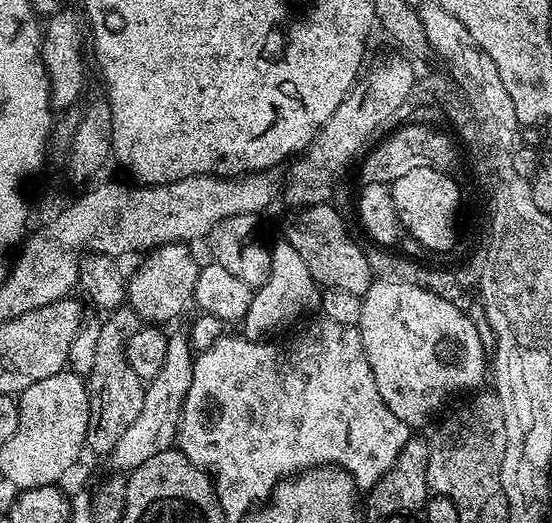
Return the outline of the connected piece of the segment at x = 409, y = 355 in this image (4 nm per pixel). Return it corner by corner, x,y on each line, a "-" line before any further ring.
375,279
372,280
371,286
369,287
369,291
367,293
364,293
363,296
363,306
361,307
361,319
359,320
359,324
357,326
359,331
359,338
361,339
361,343
363,344
363,350
365,351
365,355
369,359
369,367
373,371
373,379
377,383
377,391
381,391
381,399
385,399
385,403
389,407
389,411
393,411
393,415
397,415
397,419
401,419
406,423
409,427
416,427
415,425
423,425
426,423
427,420
430,419
431,416
434,415
435,412
438,411
439,408
443,405
443,400
446,399
447,396
450,395
450,393
455,393
458,391
458,389
471,389
474,390
476,387
474,385
479,385
483,381
483,376
488,376
489,373
489,349
487,346
487,349
485,346
483,346
483,337
481,334
479,334
479,329
477,326
474,325
473,322
470,321
469,318
466,317
465,314
462,313
461,310
458,309
456,302
454,300
451,300
449,298
442,298
441,295
435,294
433,291
429,289
424,289
423,287
419,285
414,285
411,282
405,282
405,281
399,281
396,279

